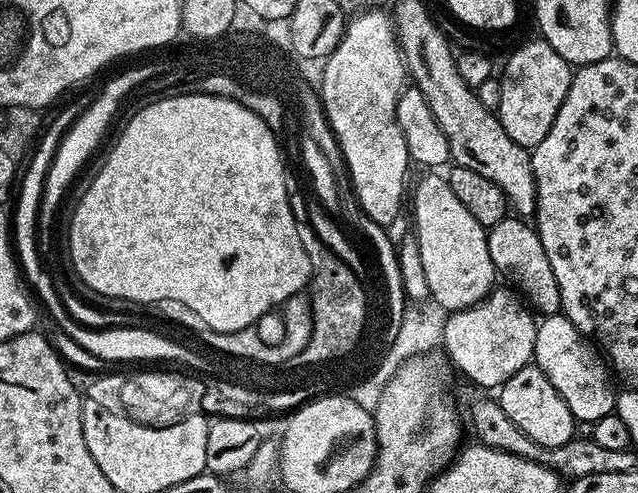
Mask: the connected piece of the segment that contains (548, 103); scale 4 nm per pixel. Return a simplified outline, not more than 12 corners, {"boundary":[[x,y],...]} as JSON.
{"boundary":[[543,38],[500,79],[498,114],[518,145],[550,133],[573,74]]}

